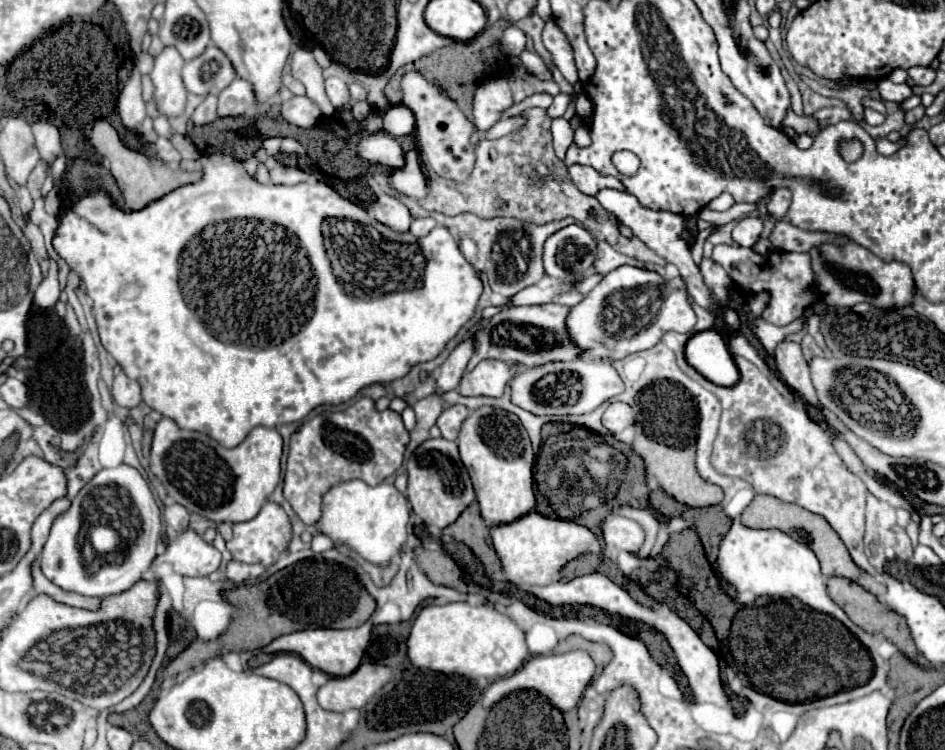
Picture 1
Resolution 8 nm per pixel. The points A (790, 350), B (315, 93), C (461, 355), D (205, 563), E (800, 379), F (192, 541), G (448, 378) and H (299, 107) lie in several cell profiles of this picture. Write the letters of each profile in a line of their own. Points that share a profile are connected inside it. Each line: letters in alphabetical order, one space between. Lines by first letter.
A E
B
C G
D F
H

